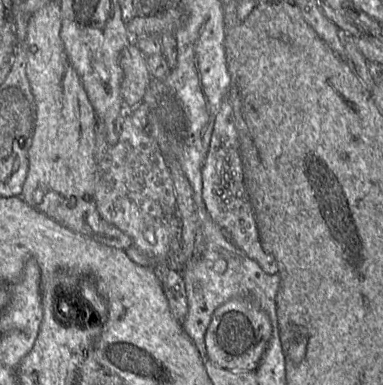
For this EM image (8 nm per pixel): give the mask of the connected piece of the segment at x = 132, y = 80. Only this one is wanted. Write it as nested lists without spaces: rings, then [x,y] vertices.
[[[133,41],[121,51],[119,63],[123,70],[122,100],[126,109],[132,109],[141,103],[152,79],[147,58]]]

